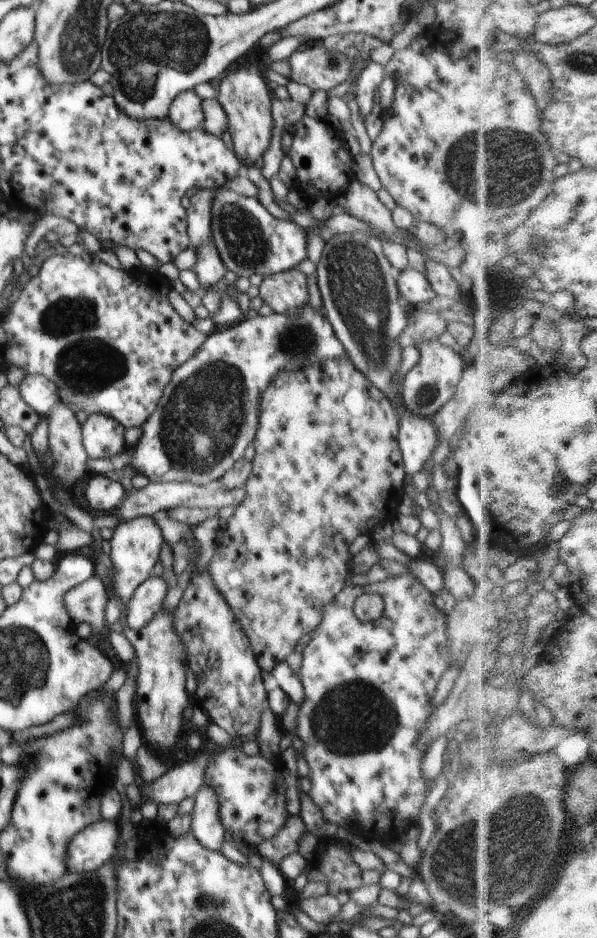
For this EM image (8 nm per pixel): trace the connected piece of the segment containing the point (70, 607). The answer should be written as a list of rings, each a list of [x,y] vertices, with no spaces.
[[[98,576],[90,577],[74,585],[64,594],[64,608],[72,622],[90,624],[92,636],[90,644],[97,646],[100,632],[105,625],[106,587]]]

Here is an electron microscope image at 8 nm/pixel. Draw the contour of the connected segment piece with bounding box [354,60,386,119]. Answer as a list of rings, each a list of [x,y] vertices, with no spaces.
[[[369,60],[368,65],[356,80],[356,102],[364,119],[372,112],[374,106],[374,92],[386,76],[385,67]]]

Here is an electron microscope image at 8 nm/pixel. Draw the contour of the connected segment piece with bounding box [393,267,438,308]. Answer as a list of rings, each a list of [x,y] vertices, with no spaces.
[[[410,267],[394,274],[399,293],[413,308],[421,302],[430,302],[438,299],[436,292],[432,290],[430,282],[425,274]]]

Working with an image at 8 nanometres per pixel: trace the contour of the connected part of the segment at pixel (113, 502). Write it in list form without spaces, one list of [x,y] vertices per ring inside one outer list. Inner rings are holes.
[[[91,474],[90,481],[84,489],[89,504],[88,511],[96,515],[112,513],[125,500],[126,490],[120,481],[110,480],[106,474]]]

